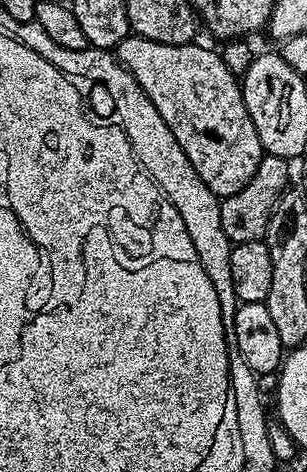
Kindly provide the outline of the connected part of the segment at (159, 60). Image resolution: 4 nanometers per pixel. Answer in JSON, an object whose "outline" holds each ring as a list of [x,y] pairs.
{"outline":[[[130,35],[119,42],[115,55],[121,65],[135,78],[135,82],[151,98],[155,110],[163,114],[163,122],[171,126],[171,134],[175,134],[175,142],[183,146],[183,154],[191,158],[191,166],[207,182],[207,186],[218,198],[224,198],[243,190],[247,182],[251,182],[251,174],[259,166],[263,149],[259,142],[259,134],[255,130],[255,122],[251,122],[251,114],[247,114],[247,106],[243,102],[243,94],[238,77],[223,66],[220,55],[209,48],[200,48],[200,43],[164,44],[144,40],[142,36]]]}

